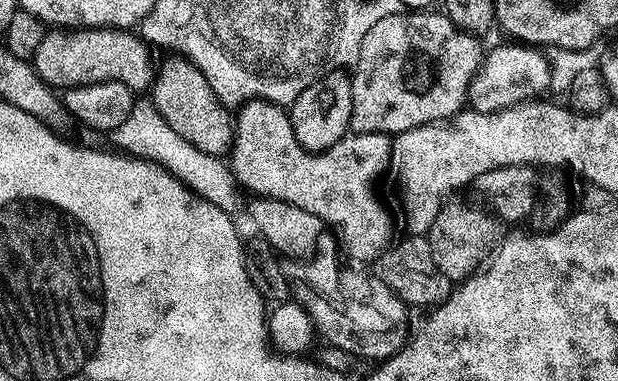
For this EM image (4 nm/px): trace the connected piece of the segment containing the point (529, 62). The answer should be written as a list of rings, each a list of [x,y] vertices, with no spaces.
[[[507,43],[485,54],[478,85],[470,83],[468,96],[471,108],[478,112],[496,112],[529,102],[542,94],[550,83],[550,65],[541,50],[530,45]]]

